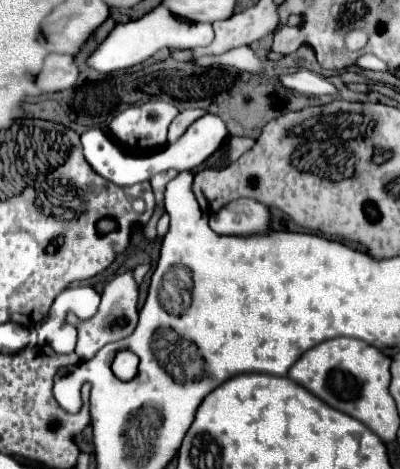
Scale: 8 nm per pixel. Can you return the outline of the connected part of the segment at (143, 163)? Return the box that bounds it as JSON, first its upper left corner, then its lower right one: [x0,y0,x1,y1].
[135,115,227,181]

